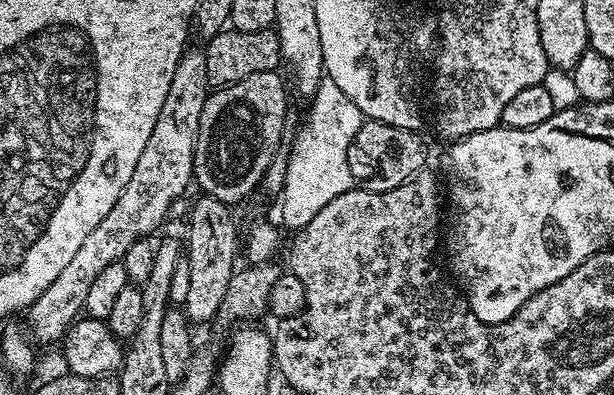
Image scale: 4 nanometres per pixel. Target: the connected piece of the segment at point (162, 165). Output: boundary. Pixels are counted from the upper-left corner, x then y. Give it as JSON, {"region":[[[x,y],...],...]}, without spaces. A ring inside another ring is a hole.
{"region":[[[187,48],[180,63],[176,63],[176,75],[172,75],[172,87],[168,87],[156,127],[152,127],[152,135],[148,135],[148,144],[136,163],[136,171],[132,171],[132,179],[128,179],[124,191],[120,191],[116,207],[100,219],[96,231],[84,239],[84,244],[80,246],[80,251],[76,251],[68,267],[64,267],[64,271],[60,271],[60,275],[56,275],[56,279],[52,279],[52,283],[48,283],[48,287],[30,304],[28,333],[39,346],[50,345],[53,341],[58,343],[65,338],[67,330],[85,310],[88,291],[96,275],[100,275],[108,263],[121,261],[132,243],[141,237],[151,236],[154,228],[169,215],[170,208],[185,195],[186,188],[192,185],[200,111],[204,111],[210,88],[205,52],[201,48]]]}

